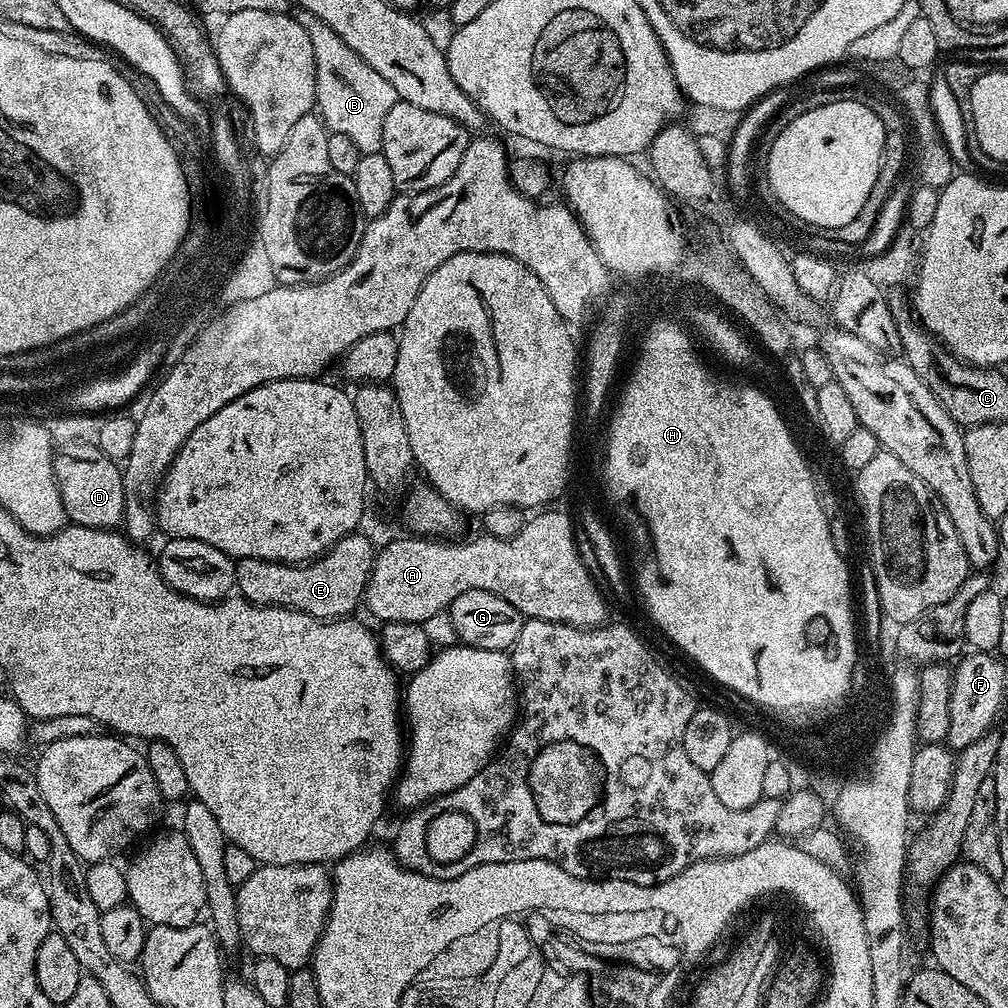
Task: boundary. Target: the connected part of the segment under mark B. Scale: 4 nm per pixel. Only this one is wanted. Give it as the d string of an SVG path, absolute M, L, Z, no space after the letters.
M305 15L302 23L310 34L310 46L314 46L316 108L325 128L329 133L346 134L361 154L381 151L382 126L386 114L390 114L390 106L394 106L398 99L394 86L390 86L374 66L366 66L366 62L362 62L362 58L342 38L338 38L330 26L326 26L326 22Z

